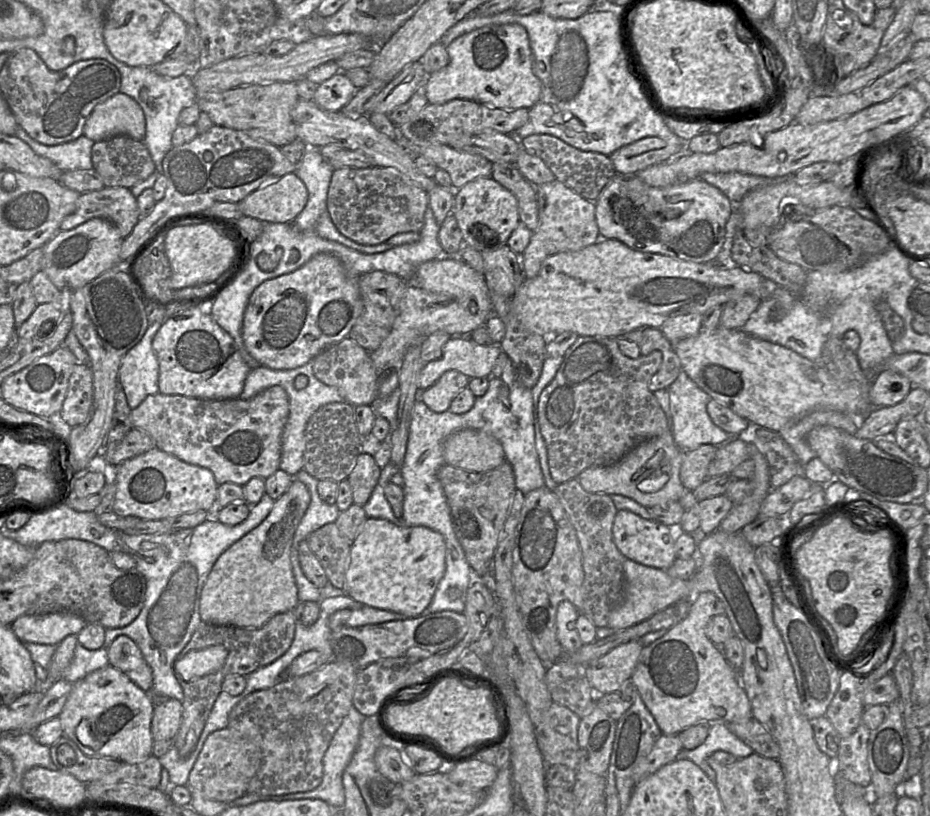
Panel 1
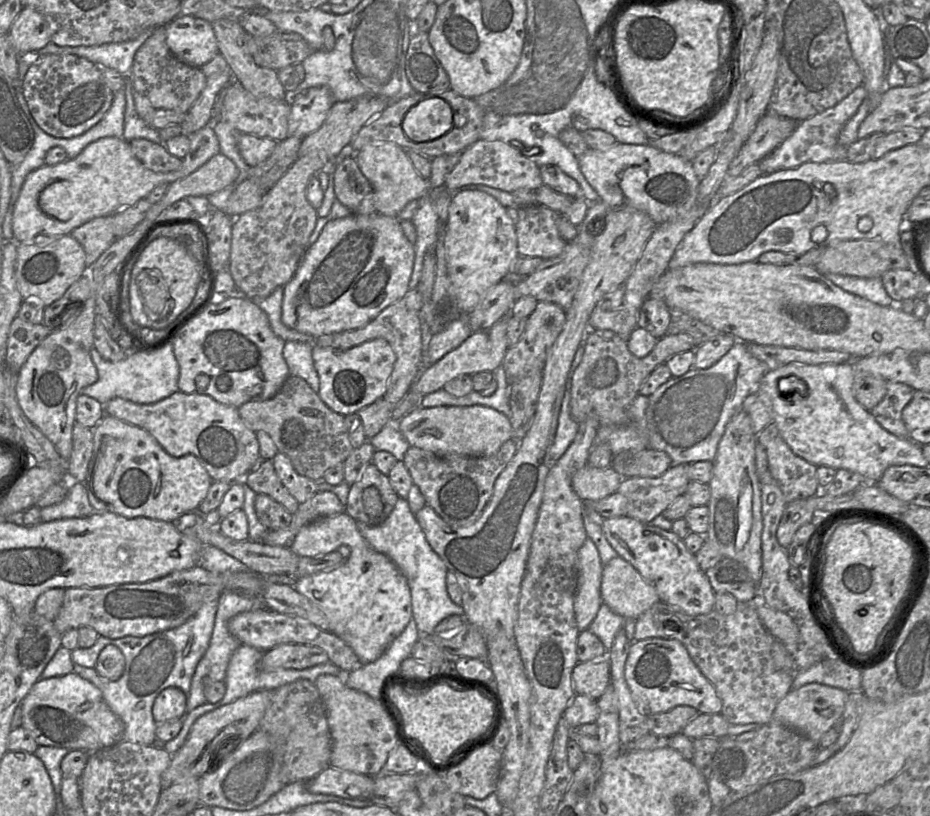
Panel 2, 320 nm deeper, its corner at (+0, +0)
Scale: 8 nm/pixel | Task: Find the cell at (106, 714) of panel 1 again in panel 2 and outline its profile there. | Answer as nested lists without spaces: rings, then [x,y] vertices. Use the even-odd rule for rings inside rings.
[[[74,671],[64,676],[39,679],[21,702],[21,708],[22,727],[31,732],[39,746],[61,747],[92,753],[123,741],[122,720],[109,708],[101,691]]]

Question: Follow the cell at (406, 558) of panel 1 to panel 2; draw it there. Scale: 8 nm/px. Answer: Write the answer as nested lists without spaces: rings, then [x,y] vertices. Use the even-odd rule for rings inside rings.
[[[346,512],[321,518],[304,526],[296,535],[290,549],[299,557],[316,557],[337,551],[342,545],[348,546],[351,550],[349,558],[343,565],[330,571],[302,577],[295,582],[294,589],[324,612],[329,621],[329,632],[349,645],[364,665],[377,660],[412,619],[411,591],[400,569],[389,557],[377,552],[369,545],[360,534],[356,521]]]

